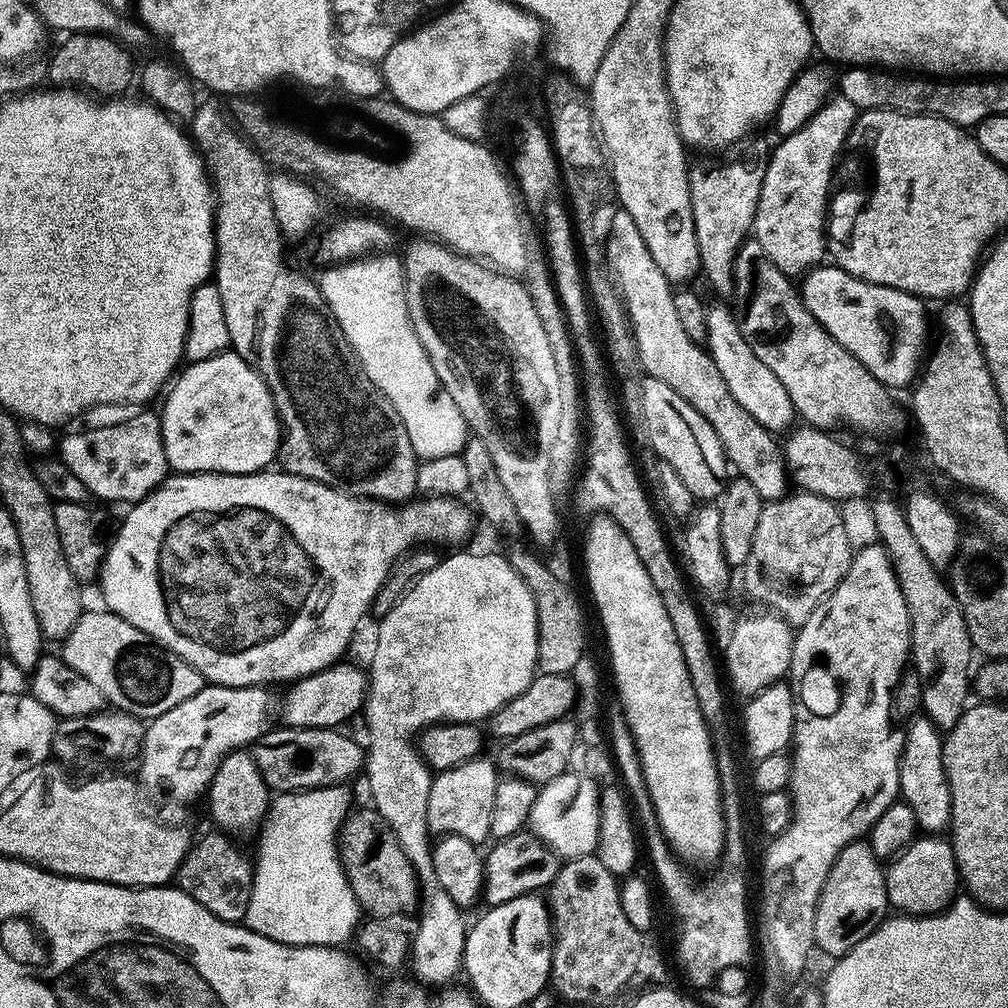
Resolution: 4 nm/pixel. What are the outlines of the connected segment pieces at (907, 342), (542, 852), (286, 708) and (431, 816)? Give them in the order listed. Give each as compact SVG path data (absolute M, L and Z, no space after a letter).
M838 266L824 267L811 269L803 277L804 285L799 285L806 310L810 310L816 321L841 346L850 350L885 388L907 389L919 377L926 359L924 339L928 336L928 316L924 313L925 301L885 284L860 280Z
M528 830L497 840L491 846L493 848L483 857L482 900L488 906L505 904L514 898L530 896L547 889L562 865L558 857Z
M337 662L320 672L303 676L287 689L284 701L279 701L278 716L286 728L335 728L341 727L343 720L359 713L368 694L368 677L365 669L352 664Z
M477 758L435 773L430 786L430 802L426 802L426 822L429 833L441 837L457 835L475 846L489 839L490 810L494 804L494 790L498 783L497 767L485 758Z

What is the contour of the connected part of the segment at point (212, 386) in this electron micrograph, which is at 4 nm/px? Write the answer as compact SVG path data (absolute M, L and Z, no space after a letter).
M220 352L209 360L188 364L167 392L159 418L173 473L231 472L247 476L249 472L265 471L271 465L268 463L277 459L282 425L272 391L237 352Z

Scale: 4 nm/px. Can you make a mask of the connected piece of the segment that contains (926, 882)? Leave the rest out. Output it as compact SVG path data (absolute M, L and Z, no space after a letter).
M924 834L912 841L903 852L899 853L887 865L884 873L886 882L886 894L889 905L897 913L905 916L933 916L936 912L942 912L949 904L957 899L956 884L961 883L960 872L956 868L956 855L952 852L951 843L947 839L936 834Z

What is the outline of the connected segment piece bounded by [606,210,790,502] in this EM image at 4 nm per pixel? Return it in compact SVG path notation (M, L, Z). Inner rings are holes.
M620 210L613 215L612 227L606 236L606 256L607 252L608 260L612 263L613 270L616 271L614 280L618 285L620 299L623 300L624 309L628 312L628 321L632 323L632 333L638 346L641 369L651 379L666 382L666 386L670 386L670 390L674 390L674 394L686 398L686 402L690 402L690 406L694 406L694 410L698 410L698 414L702 414L702 418L706 418L706 422L710 422L714 434L718 434L718 438L722 442L724 455L728 457L729 465L735 471L736 468L740 471L737 472L739 479L750 482L750 486L754 486L754 490L758 490L758 494L763 500L766 502L780 500L783 496L789 495L788 467L784 464L784 454L777 437L773 433L767 432L758 422L758 418L754 418L750 414L750 410L738 406L738 402L734 399L734 394L730 394L730 389L726 386L722 374L718 374L718 366L714 366L711 356L697 341L690 338L690 334L686 334L682 321L678 318L678 310L674 310L673 285L666 278L666 274L662 274L662 270L658 270L658 262L654 262L650 250L646 250L646 242L642 238L638 226L634 226L634 218L630 218L628 212Z

